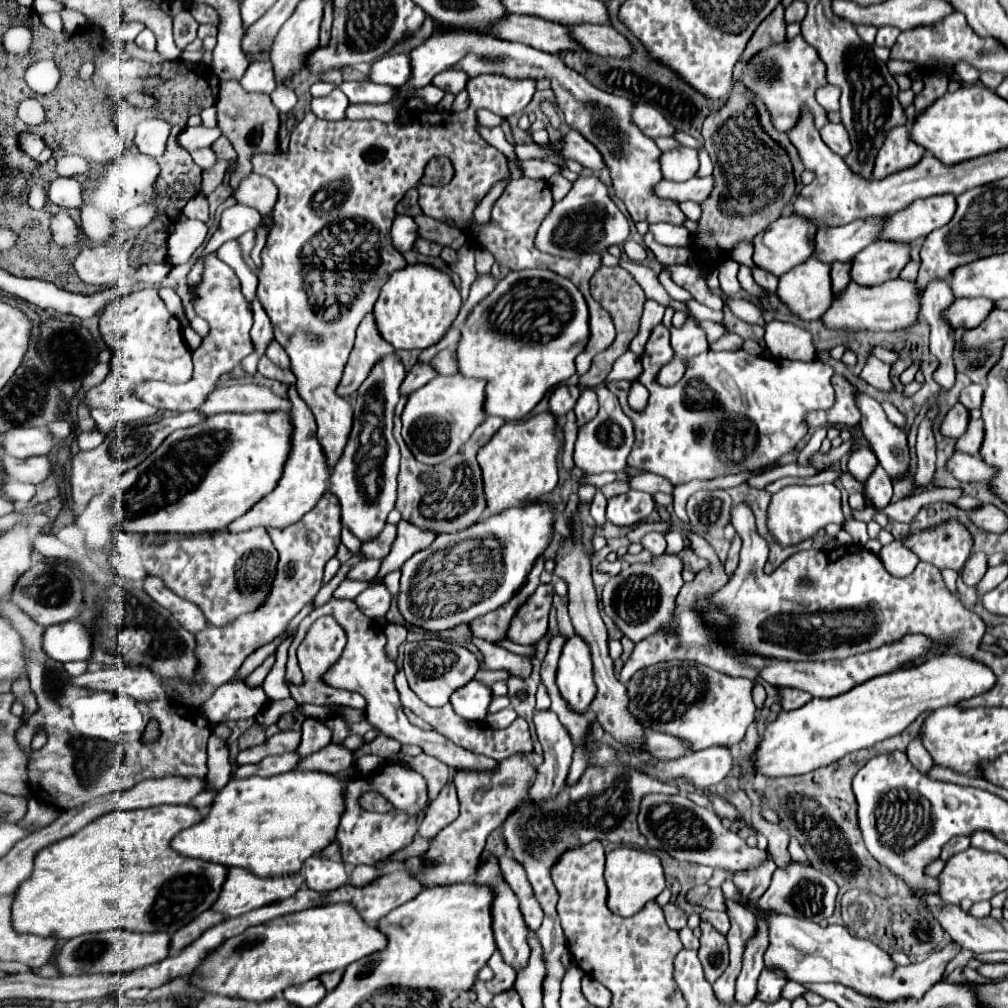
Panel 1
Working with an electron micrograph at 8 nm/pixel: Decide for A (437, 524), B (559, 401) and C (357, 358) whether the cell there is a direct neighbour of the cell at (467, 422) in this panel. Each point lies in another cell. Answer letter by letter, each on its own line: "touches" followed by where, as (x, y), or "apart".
A: touches (446, 460)
B: apart
C: apart

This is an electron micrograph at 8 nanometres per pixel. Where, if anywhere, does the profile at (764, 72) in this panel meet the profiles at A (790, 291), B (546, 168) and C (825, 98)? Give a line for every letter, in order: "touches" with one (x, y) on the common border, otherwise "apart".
A: apart
B: apart
C: touches (816, 99)

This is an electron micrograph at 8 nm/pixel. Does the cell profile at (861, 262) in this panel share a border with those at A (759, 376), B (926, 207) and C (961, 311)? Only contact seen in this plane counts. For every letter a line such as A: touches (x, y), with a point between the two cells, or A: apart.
A: apart
B: touches (894, 240)
C: apart

